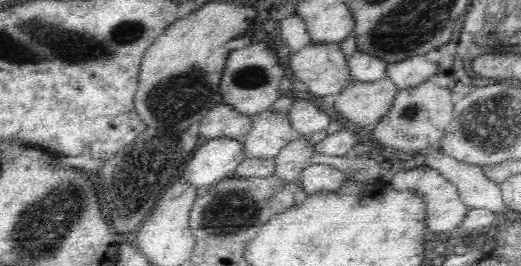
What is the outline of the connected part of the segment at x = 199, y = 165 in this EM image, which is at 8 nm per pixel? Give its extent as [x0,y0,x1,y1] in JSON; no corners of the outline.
[183,137,244,187]

